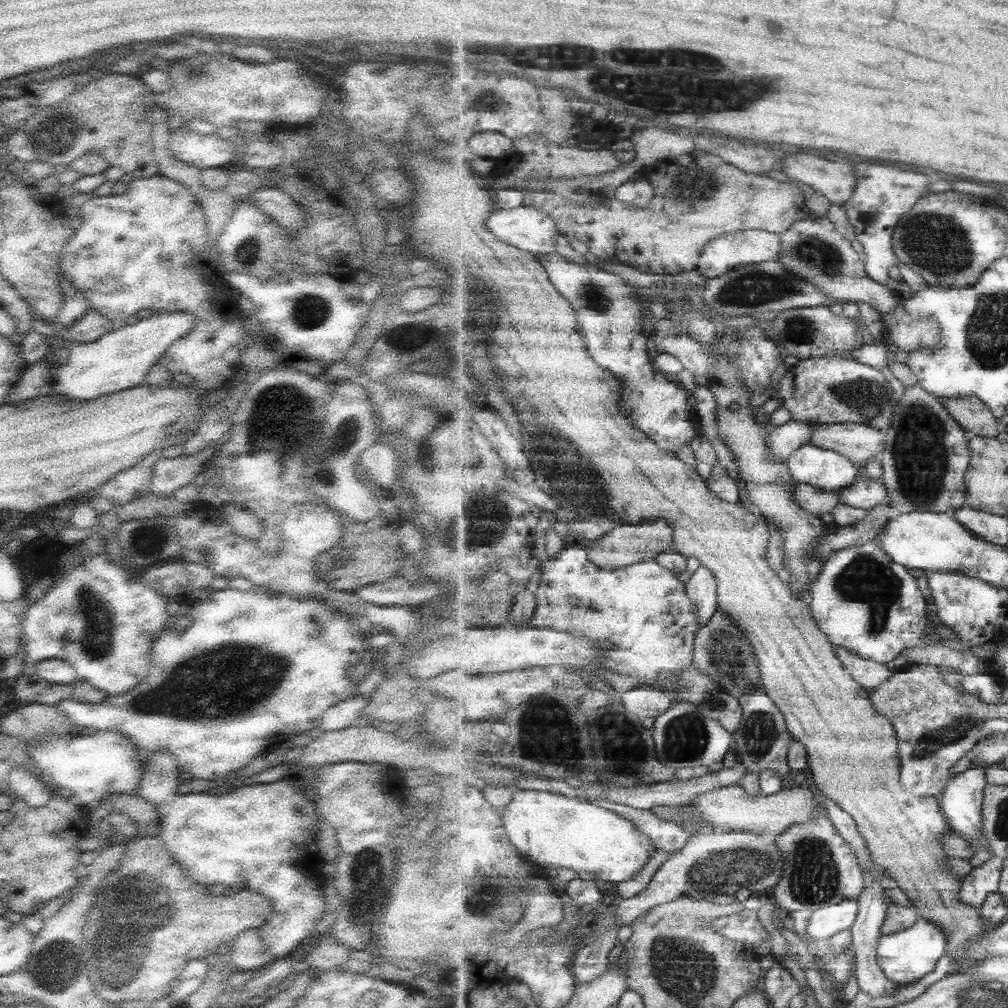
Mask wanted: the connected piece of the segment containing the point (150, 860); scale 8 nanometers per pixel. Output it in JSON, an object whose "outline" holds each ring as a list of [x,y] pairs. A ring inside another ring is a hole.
{"outline":[[[140,833],[132,838],[125,839],[125,843],[124,855],[120,863],[101,880],[101,888],[97,888],[94,894],[95,900],[89,909],[88,917],[83,927],[84,943],[82,945],[87,952],[85,964],[88,970],[88,979],[92,982],[94,990],[98,992],[98,995],[103,1000],[115,1005],[119,1005],[125,1002],[125,1000],[127,1002],[131,1000],[144,1000],[150,1004],[171,993],[177,976],[181,974],[181,970],[183,970],[183,966],[187,962],[203,958],[213,959],[214,950],[221,946],[229,946],[237,938],[237,935],[241,934],[244,930],[261,926],[271,912],[271,903],[269,898],[263,896],[263,894],[251,893],[251,891],[247,890],[229,892],[228,894],[223,894],[223,896],[210,896],[207,887],[197,885],[197,883],[187,877],[185,870],[181,869],[181,865],[175,862],[173,857],[166,851],[159,835],[149,836]]]}

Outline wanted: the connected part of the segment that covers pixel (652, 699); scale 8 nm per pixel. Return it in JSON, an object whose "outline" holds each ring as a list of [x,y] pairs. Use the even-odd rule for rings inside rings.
{"outline":[[[638,686],[621,695],[625,708],[642,719],[656,718],[665,714],[675,701],[672,694],[667,694],[664,690],[661,691],[651,686]]]}

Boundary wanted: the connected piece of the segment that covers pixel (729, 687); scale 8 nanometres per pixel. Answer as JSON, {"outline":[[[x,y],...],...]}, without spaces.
{"outline":[[[720,608],[711,618],[707,626],[701,627],[694,641],[694,659],[692,664],[699,670],[706,672],[718,685],[729,694],[740,698],[753,687],[758,689],[760,684],[759,665],[749,640],[745,640],[745,633]]]}

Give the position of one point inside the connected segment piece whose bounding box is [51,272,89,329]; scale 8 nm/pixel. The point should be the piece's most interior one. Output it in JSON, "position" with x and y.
{"position":[75,305]}

